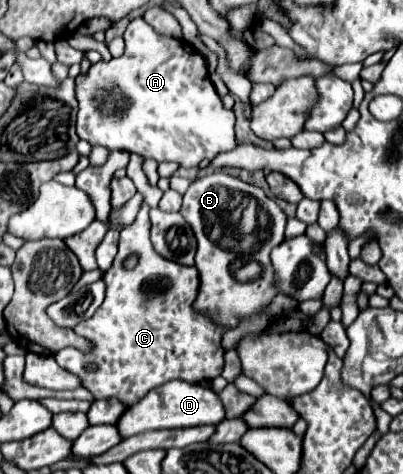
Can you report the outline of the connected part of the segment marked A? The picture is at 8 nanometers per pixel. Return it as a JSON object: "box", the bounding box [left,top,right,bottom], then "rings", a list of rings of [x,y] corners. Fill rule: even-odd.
{"box":[76,18,236,168],"rings":[[[134,18],[126,32],[124,32],[124,42],[126,42],[126,50],[120,58],[112,58],[110,62],[98,62],[98,64],[92,64],[88,74],[80,74],[76,78],[76,96],[78,96],[78,102],[80,102],[80,110],[78,110],[78,122],[76,122],[76,132],[80,138],[88,140],[92,146],[100,144],[100,146],[106,146],[108,150],[126,150],[126,152],[134,152],[134,154],[140,154],[144,158],[154,158],[156,162],[176,162],[184,168],[194,168],[198,166],[202,160],[214,160],[218,154],[222,152],[228,152],[236,146],[236,138],[234,138],[234,112],[232,110],[226,110],[212,80],[210,80],[210,74],[208,74],[208,68],[206,68],[206,60],[204,56],[192,48],[188,42],[184,40],[178,40],[178,38],[172,38],[172,36],[162,36],[158,34],[150,24],[146,24],[142,18]]]}

